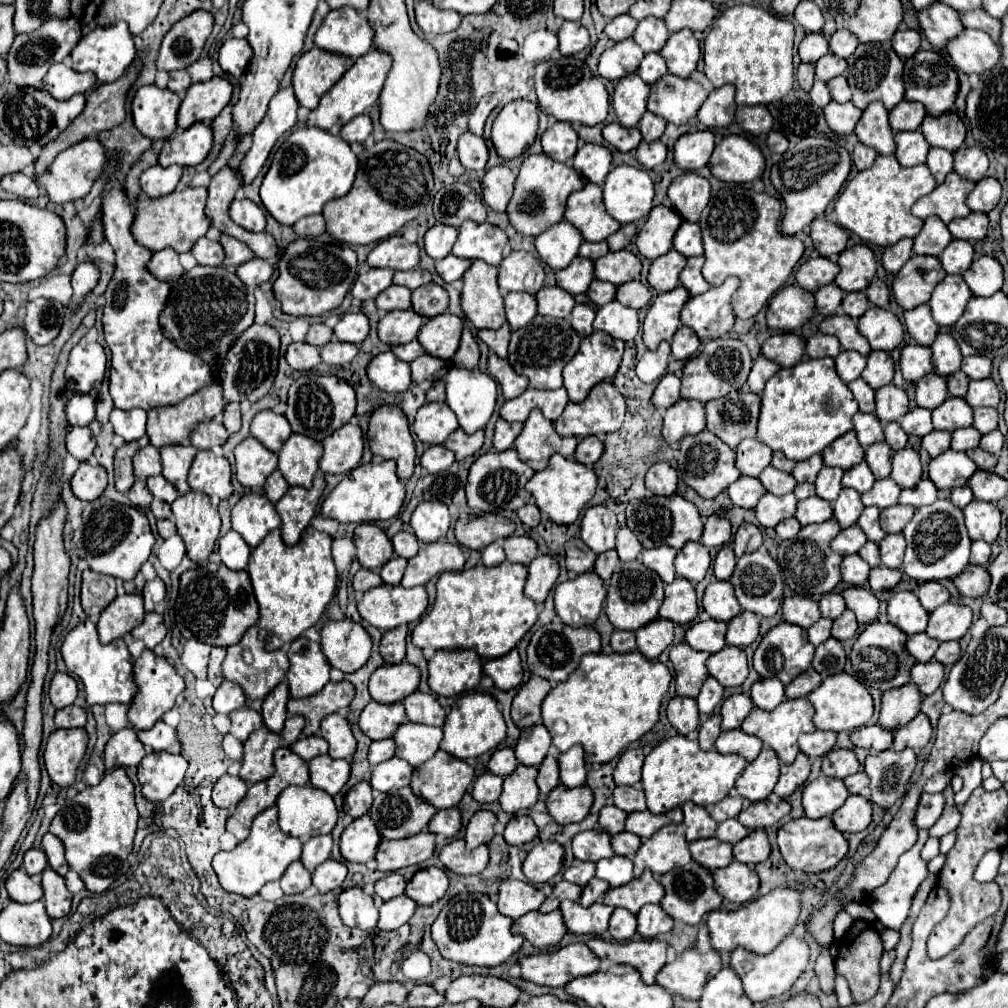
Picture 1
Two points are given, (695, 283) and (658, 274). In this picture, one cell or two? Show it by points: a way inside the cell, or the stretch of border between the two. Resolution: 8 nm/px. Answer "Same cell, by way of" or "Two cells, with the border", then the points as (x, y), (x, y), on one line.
Two cells, with the border (680, 285), (680, 275), (683, 271), (683, 268), (685, 268), (686, 266), (687, 258)

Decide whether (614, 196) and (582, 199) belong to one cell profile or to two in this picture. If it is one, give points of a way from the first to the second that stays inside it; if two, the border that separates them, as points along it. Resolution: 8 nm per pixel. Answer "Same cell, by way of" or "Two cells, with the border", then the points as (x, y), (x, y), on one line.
Two cells, with the border (602, 185), (602, 195), (607, 214), (615, 218), (615, 220), (617, 220), (617, 222), (619, 222), (620, 225)

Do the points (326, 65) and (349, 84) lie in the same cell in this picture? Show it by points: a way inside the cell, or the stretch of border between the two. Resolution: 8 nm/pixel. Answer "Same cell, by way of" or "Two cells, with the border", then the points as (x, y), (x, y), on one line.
Two cells, with the border (307, 111), (317, 108), (320, 97), (325, 92), (328, 92), (343, 77), (343, 74), (353, 66), (354, 59)

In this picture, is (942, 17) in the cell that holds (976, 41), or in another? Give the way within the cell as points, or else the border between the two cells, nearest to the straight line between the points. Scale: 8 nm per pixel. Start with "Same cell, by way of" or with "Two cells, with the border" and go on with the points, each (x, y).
Two cells, with the border (945, 52), (947, 49), (947, 44), (950, 44), (951, 40), (954, 40), (955, 38), (961, 36), (961, 34), (966, 29)

